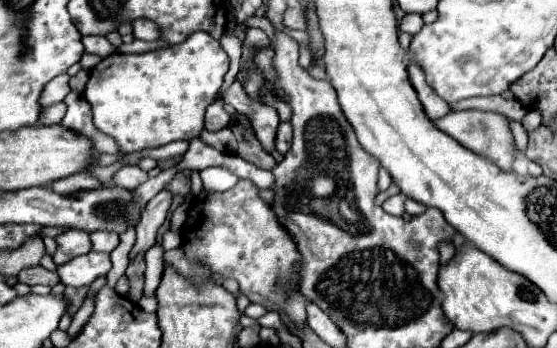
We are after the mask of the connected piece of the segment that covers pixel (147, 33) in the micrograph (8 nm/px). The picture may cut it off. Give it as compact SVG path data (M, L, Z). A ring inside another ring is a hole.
M136 19L132 23L132 33L136 39L142 39L142 41L156 41L160 35L158 29L154 29L154 23L146 19Z

